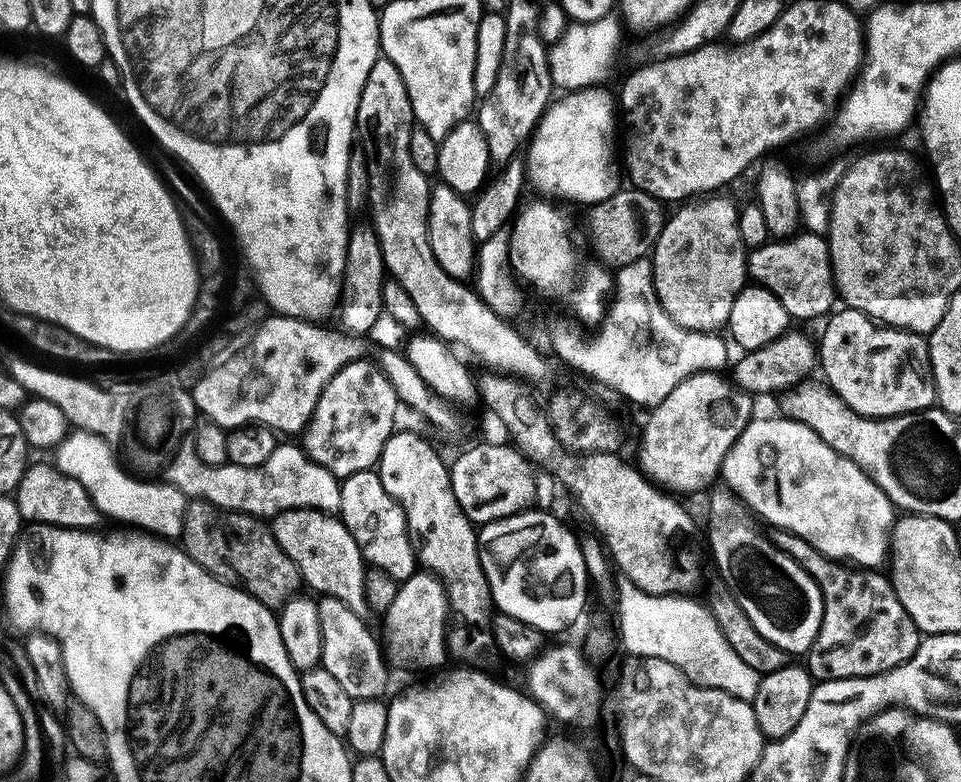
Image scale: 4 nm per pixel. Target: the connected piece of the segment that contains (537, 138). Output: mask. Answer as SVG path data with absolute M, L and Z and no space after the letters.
M591 86L588 88L582 88L578 92L569 92L567 94L561 95L561 100L557 99L555 103L553 103L547 111L545 111L544 115L541 117L538 125L536 126L534 133L531 135L530 143L532 145L528 148L528 156L526 155L526 172L529 177L532 176L537 180L538 183L541 184L544 188L553 188L554 191L557 192L560 196L569 196L572 200L582 200L586 203L586 206L591 206L594 204L600 204L604 200L609 200L612 195L621 187L622 181L616 177L615 168L618 168L618 160L612 157L612 131L617 131L618 128L618 112L614 107L614 96L610 93L598 89L598 86Z

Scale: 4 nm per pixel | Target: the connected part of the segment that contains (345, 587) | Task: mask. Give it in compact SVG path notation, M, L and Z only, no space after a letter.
M287 508L276 513L270 527L278 546L294 561L301 581L309 584L313 593L338 598L338 602L346 602L359 616L369 615L364 593L366 561L343 520L316 508Z

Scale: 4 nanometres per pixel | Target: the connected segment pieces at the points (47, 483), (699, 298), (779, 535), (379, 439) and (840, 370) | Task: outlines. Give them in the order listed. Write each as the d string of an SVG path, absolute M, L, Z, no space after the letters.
M51 463L34 464L25 467L24 476L16 485L14 493L21 521L31 522L33 525L53 524L55 528L95 529L95 524L102 520L102 513L96 509L96 503L90 498L82 482L70 478Z
M704 194L699 198L689 199L687 202L681 203L676 213L669 215L664 221L664 228L658 234L656 244L652 247L650 259L652 261L652 285L656 291L658 302L662 306L662 310L666 310L668 320L672 324L677 324L683 328L689 328L695 332L716 332L723 329L730 318L730 306L734 304L734 298L737 293L746 286L746 277L748 276L748 258L746 255L746 245L740 238L740 226L738 223L737 205L732 205L732 200L728 196L720 196L724 194Z
M776 530L770 539L787 556L793 556L799 562L802 570L814 578L822 594L824 613L820 633L806 653L806 667L812 673L813 681L877 676L897 668L916 653L922 633L916 629L910 614L900 612L902 602L898 602L891 579L885 573L883 576L883 571L853 570L843 563L833 562L792 532Z
M368 358L351 360L333 374L330 382L326 382L316 403L314 414L308 419L308 426L302 433L302 439L304 439L302 447L311 460L318 462L326 470L330 470L330 474L337 478L375 469L380 462L382 446L392 437L397 427L398 399L394 386L389 382L381 365L376 362L371 364L369 360Z
M841 307L827 317L828 325L818 336L818 364L824 367L823 379L836 395L841 396L859 416L901 416L907 412L923 412L937 403L936 383L928 357L928 341L919 332L893 328L871 320L857 308Z

